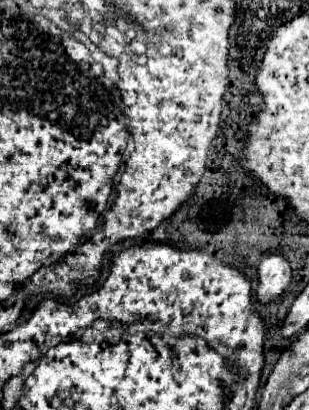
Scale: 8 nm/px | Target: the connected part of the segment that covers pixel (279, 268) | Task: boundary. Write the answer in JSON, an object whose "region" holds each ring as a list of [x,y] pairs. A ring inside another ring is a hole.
{"region":[[[268,256],[258,266],[258,290],[256,296],[260,302],[276,300],[290,284],[292,268],[286,256]]]}

